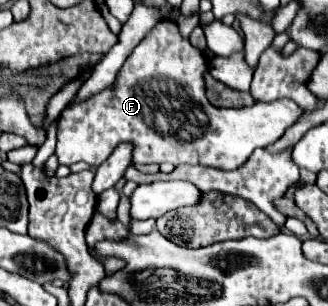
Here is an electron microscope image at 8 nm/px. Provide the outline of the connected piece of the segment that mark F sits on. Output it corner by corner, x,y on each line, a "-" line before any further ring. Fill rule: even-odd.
161,19
133,49
113,87
67,109
57,129
57,157
61,165
85,161
101,165
113,149
129,141
135,145
133,163
173,163
237,169
257,147
275,143
301,109
289,99
269,105
255,103
241,109
219,109
205,97
205,55
181,37
175,21

